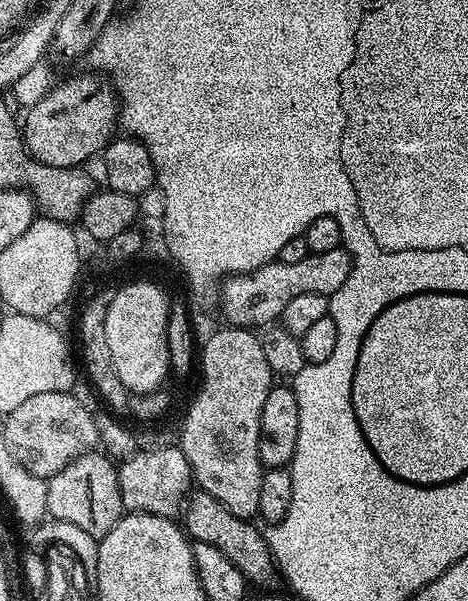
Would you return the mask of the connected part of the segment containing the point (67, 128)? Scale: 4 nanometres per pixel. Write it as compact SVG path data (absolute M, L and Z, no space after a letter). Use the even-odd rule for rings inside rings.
M78 76L53 86L25 111L28 113L24 120L22 116L22 144L28 147L26 152L31 159L51 168L79 168L87 165L91 156L99 157L112 143L118 132L120 102L115 87L96 76Z

